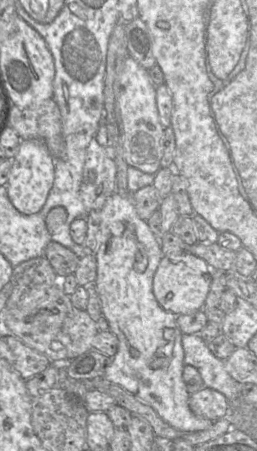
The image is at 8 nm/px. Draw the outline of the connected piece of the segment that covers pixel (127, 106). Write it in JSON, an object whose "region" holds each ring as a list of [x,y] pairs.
{"region":[[[128,56],[118,82],[118,106],[123,126],[123,146],[126,163],[147,174],[155,175],[161,169],[163,135],[156,103],[156,87],[149,73],[132,57]]]}

